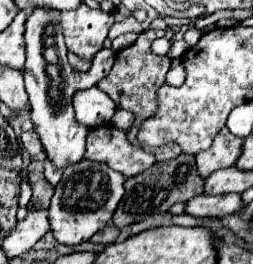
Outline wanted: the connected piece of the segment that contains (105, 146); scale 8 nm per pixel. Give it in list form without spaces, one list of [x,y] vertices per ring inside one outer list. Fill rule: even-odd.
[[[97,127],[89,131],[85,159],[103,161],[125,177],[139,175],[155,163],[155,157],[151,153],[133,147],[125,135],[111,135],[105,130],[105,127]]]

